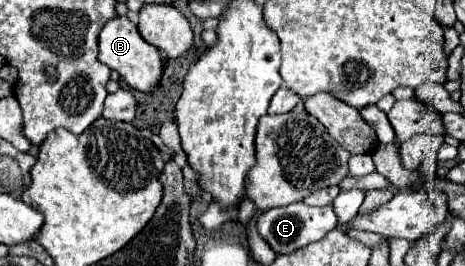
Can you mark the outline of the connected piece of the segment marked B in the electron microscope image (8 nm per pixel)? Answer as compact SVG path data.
M115 16L113 20L107 20L99 34L99 60L107 64L111 70L117 70L119 76L131 86L141 92L151 92L161 78L163 72L163 56L147 44L141 34L137 32L137 26L129 22L127 16Z

